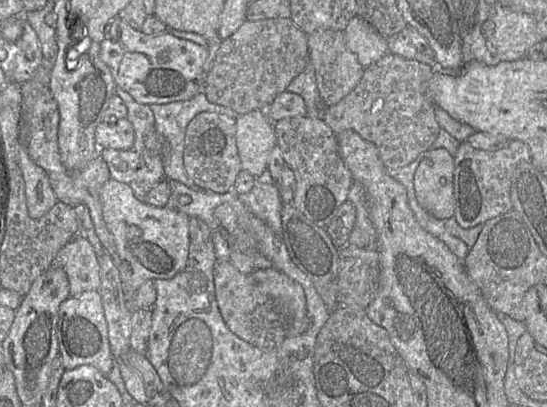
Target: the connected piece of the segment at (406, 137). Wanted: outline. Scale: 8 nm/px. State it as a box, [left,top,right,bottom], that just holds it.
[323,52,441,169]

